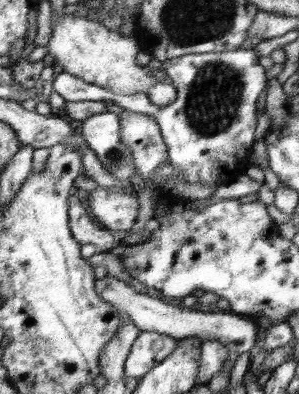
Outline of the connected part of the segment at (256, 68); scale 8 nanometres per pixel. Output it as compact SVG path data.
M236 48L225 52L206 52L199 54L184 54L177 58L164 61L165 72L172 80L172 85L178 91L178 98L170 106L155 106L141 92L138 94L115 94L112 90L87 84L79 77L75 77L63 71L55 76L53 90L62 96L65 101L77 102L83 100L105 101L113 100L121 108L134 112L135 114L146 114L156 120L161 128L162 136L167 145L168 159L173 163L177 174L183 176L184 180L190 183L203 182L211 186L221 186L231 182L235 177L246 174L246 172L235 172L247 164L249 148L253 146L255 128L257 128L257 98L263 94L267 86L265 68L259 65L259 57L255 49Z

